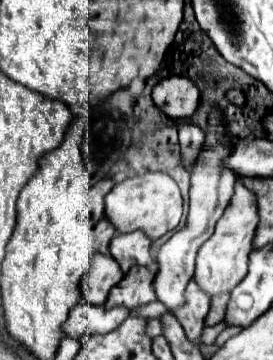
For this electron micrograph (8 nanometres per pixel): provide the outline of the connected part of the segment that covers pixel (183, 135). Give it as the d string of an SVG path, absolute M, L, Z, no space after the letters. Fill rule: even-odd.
M182 122L178 126L178 132L180 132L180 148L182 148L182 158L184 158L184 164L190 166L196 162L196 158L200 156L202 152L202 146L204 146L204 132L190 124L190 122Z

